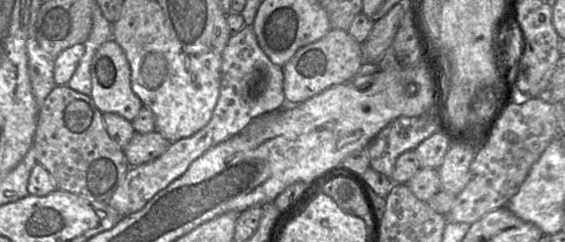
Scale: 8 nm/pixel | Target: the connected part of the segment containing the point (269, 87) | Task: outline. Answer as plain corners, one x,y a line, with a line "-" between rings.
245,25
240,32
231,35
223,51
220,95
209,123
194,135
170,143
167,150
158,158
138,166
130,167
121,184
108,200
108,204
116,209
122,216
127,216
140,210
159,191
181,177
189,166
206,151
232,136
241,133
257,117
274,113
285,107
287,103
283,86
283,68
274,64
261,49
253,27

